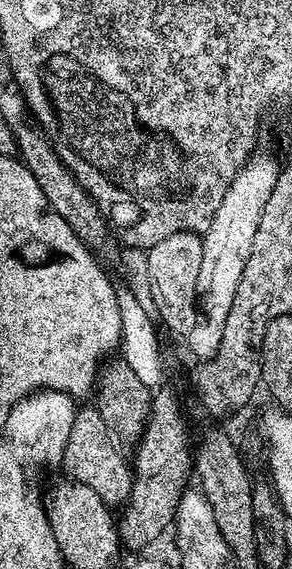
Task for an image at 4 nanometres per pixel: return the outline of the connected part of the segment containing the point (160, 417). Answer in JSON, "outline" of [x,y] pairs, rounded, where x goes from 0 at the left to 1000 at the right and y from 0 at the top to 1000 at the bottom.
{"outline":[[[534,691],[521,703],[517,728],[507,731],[503,749],[490,756],[469,782],[459,786],[462,812],[455,805],[455,838],[449,863],[428,888],[401,910],[408,928],[408,951],[418,965],[490,967],[514,953],[531,953],[558,938],[558,930],[589,923],[599,909],[599,893],[613,873],[627,870],[644,852],[640,838],[661,833],[661,763],[640,757],[640,742],[613,722],[613,707],[572,692]]]}

